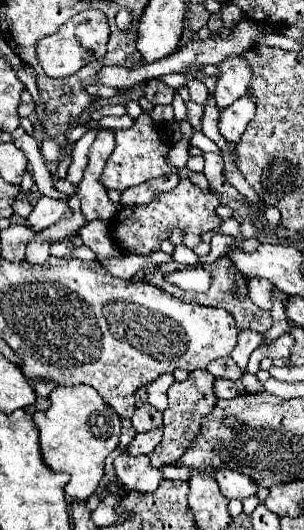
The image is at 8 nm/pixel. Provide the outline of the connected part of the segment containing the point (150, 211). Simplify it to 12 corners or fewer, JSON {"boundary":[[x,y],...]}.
{"boundary":[[189,179],[147,205],[123,207],[111,235],[149,255],[173,227],[203,235],[221,199]]}

